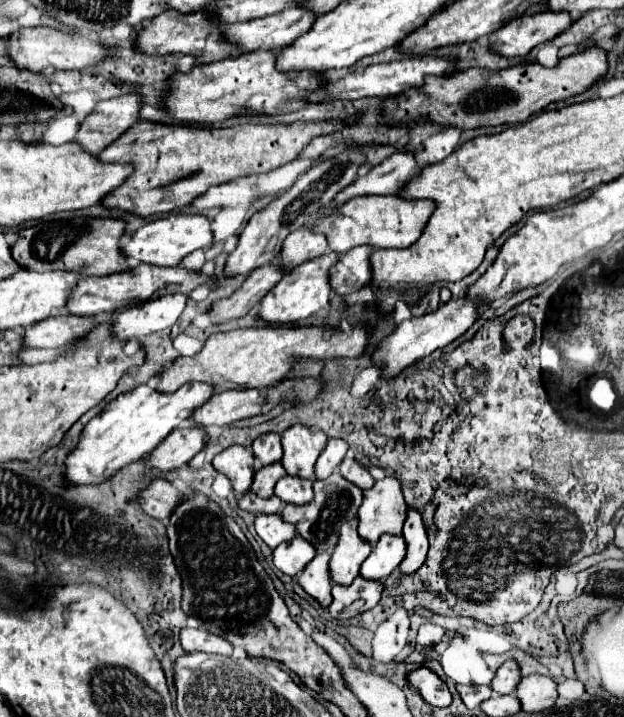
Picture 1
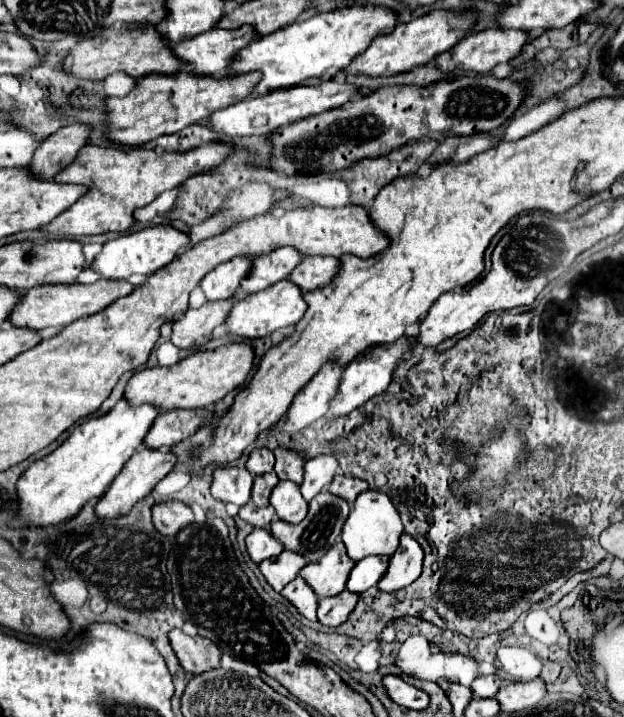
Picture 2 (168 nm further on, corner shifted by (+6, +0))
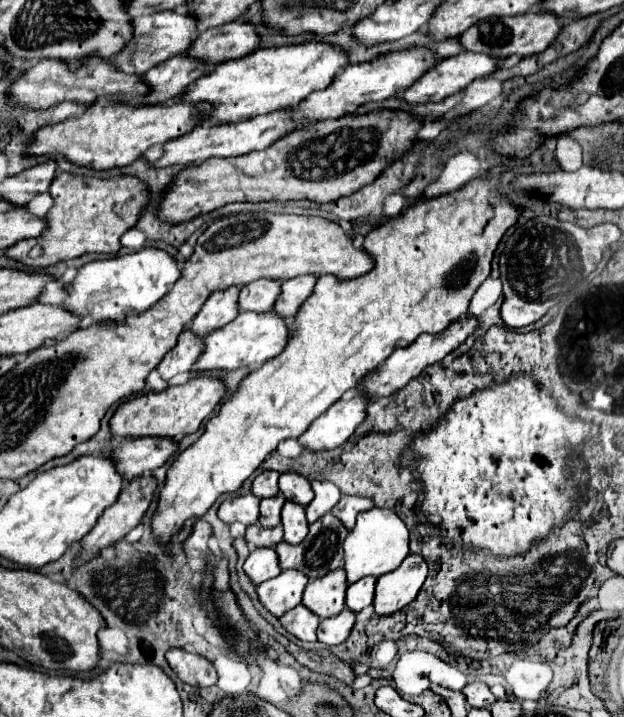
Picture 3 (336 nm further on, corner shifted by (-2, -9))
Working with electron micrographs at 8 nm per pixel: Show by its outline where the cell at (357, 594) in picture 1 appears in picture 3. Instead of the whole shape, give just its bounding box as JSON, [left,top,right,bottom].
[318,608,356,646]

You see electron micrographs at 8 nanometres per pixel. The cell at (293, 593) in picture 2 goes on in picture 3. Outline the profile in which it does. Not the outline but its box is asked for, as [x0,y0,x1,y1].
[280,604,320,642]

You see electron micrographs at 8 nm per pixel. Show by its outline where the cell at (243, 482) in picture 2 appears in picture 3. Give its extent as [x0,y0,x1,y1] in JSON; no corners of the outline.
[218,492,260,526]

